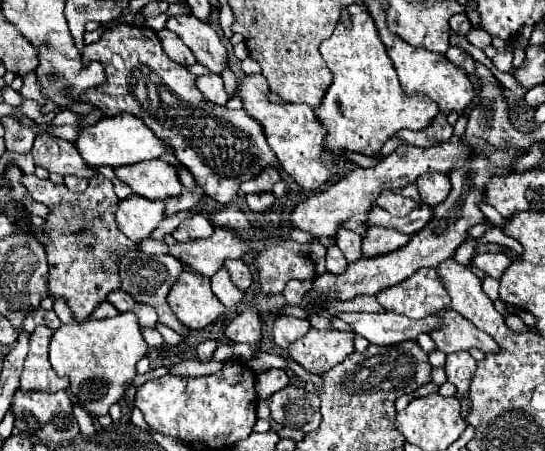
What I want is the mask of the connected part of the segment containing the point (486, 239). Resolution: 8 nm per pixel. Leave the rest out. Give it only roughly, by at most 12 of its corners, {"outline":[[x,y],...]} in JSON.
{"outline":[[498,227],[487,230],[479,245],[499,244],[512,248],[518,255],[524,252],[517,240],[506,236]]}

